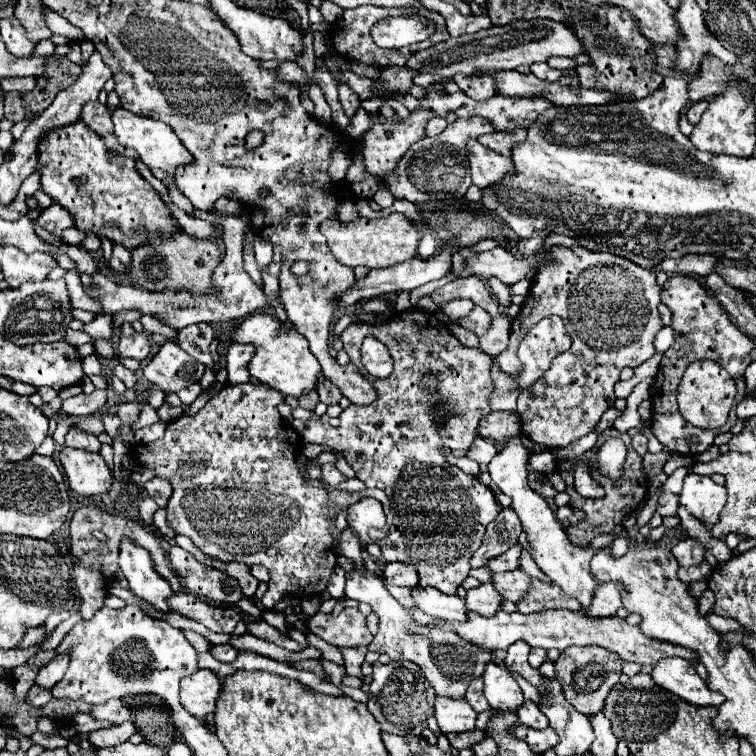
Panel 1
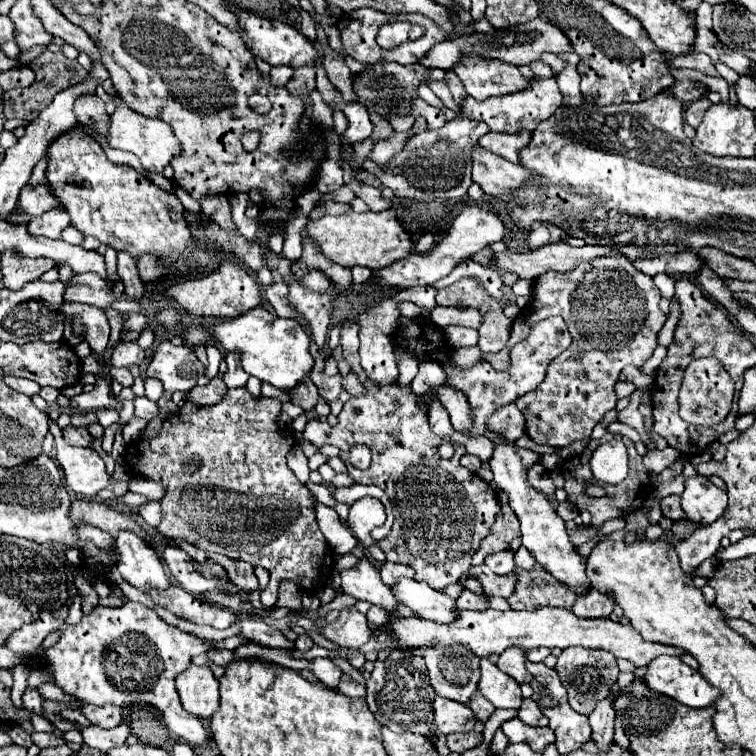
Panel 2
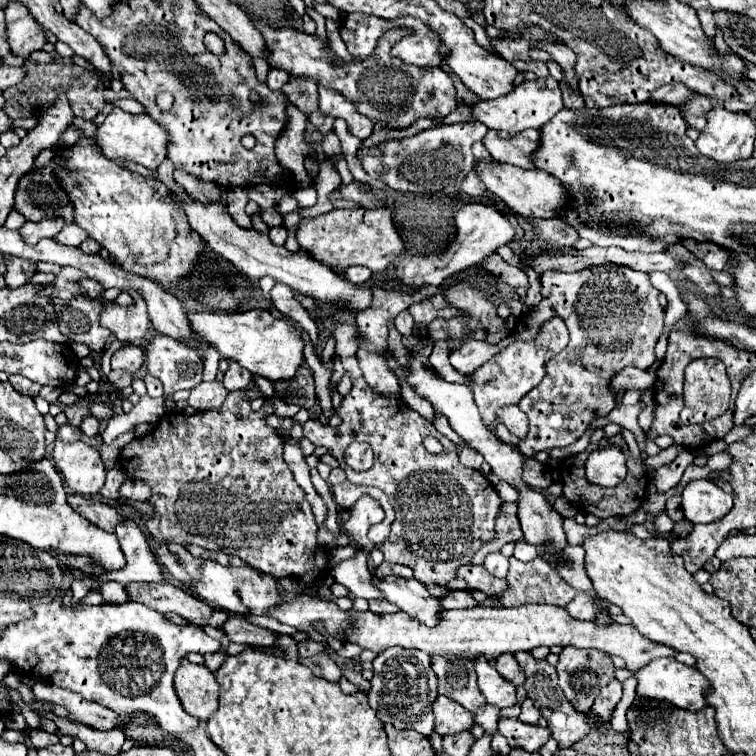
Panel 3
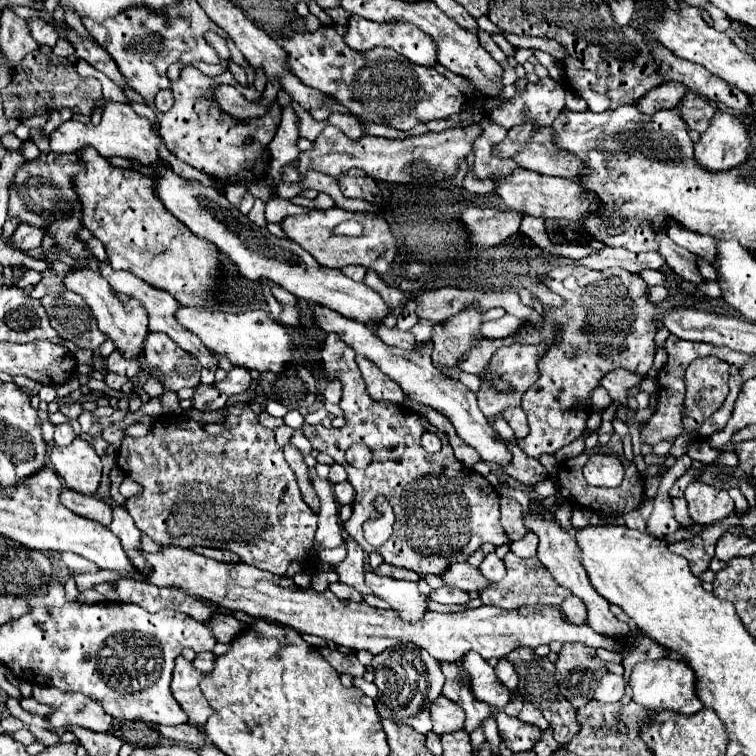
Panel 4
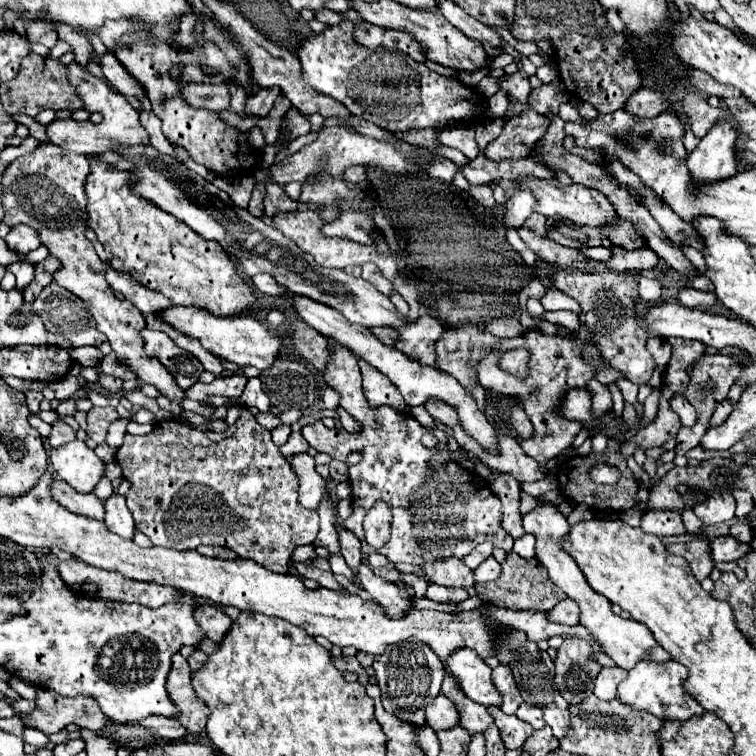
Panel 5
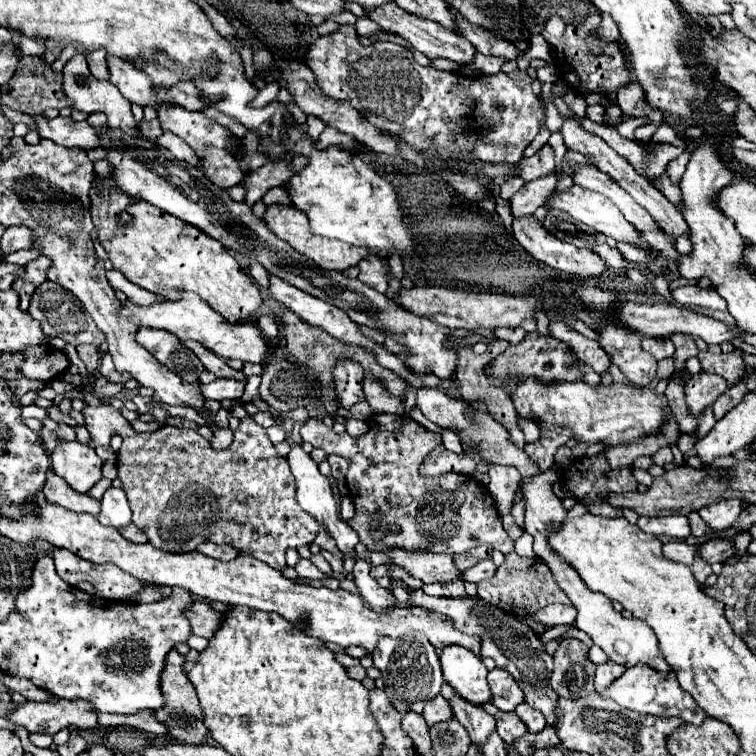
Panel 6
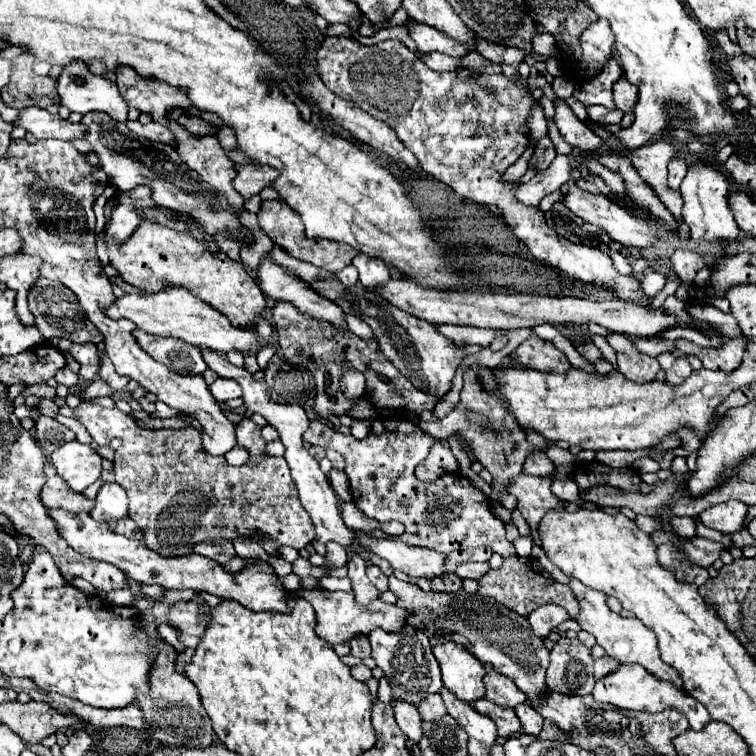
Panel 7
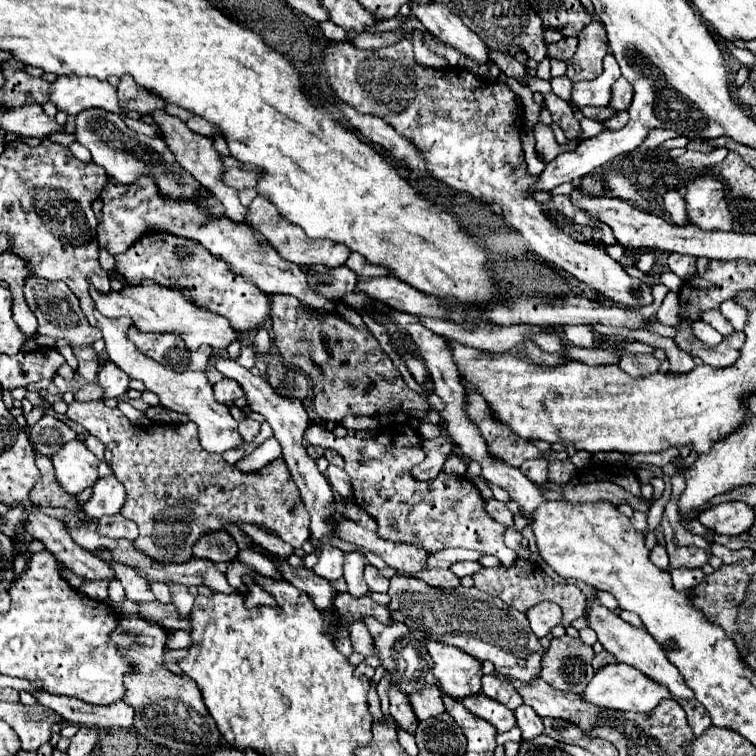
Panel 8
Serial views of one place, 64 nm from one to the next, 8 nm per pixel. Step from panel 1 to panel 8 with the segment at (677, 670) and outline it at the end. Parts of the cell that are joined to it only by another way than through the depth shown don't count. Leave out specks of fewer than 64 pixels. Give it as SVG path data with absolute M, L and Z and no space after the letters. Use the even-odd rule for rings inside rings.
M608 664L602 666L600 670L596 670L594 678L590 680L590 684L586 686L586 690L580 694L580 698L584 702L590 702L594 706L600 708L610 708L610 710L624 710L624 712L650 712L654 710L664 698L670 698L670 692L656 684L654 680L648 680L648 676L644 676L640 670L632 668L630 664ZM690 700L690 702L680 704L680 706L684 708L684 712L688 716L688 724L696 736L702 736L708 730L708 726L712 726L706 708L698 700Z

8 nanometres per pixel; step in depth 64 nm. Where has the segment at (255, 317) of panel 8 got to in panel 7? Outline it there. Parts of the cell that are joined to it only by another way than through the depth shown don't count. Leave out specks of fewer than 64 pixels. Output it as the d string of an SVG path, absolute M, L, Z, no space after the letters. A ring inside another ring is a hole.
M144 220L144 224L136 230L136 236L132 236L124 248L108 244L108 256L110 264L124 282L148 292L156 292L166 286L186 288L196 298L222 312L236 328L252 326L266 308L266 298L256 280L240 264L228 260L228 256L220 252L208 252L204 242L188 236L186 232L174 232L166 226L152 224L150 220Z

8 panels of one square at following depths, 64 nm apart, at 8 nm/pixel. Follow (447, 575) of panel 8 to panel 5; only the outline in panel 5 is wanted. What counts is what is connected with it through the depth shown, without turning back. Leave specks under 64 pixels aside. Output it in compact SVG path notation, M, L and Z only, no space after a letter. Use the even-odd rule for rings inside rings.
M430 584L426 590L426 598L434 602L462 602L468 598L468 592L464 588L444 588L438 584Z

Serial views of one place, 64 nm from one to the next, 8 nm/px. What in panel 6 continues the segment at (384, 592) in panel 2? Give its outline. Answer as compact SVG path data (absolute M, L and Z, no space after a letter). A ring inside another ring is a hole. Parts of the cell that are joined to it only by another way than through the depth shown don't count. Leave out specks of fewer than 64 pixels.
M292 444L292 450L290 450L290 454L288 454L286 458L288 458L290 470L292 470L294 478L296 478L296 488L298 488L296 498L298 498L298 504L300 504L308 514L312 514L320 526L326 528L326 532L330 534L330 538L336 540L338 548L340 548L346 556L348 556L348 554L354 556L354 546L358 544L358 534L356 534L344 520L340 520L340 516L338 516L338 502L336 502L336 498L334 498L334 492L332 492L332 486L330 486L330 478L324 476L324 474L320 474L318 464L312 460L310 454L306 454L306 452L302 450L300 444Z

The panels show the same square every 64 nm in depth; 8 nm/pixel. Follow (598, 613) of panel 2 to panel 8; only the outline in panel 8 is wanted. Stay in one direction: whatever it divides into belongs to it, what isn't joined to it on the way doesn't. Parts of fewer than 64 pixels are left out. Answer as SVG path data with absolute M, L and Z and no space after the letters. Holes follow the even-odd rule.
M540 602L536 606L532 606L528 612L528 622L530 622L530 628L532 632L542 638L542 636L548 636L550 634L550 628L560 624L560 618L562 618L562 610L558 604L554 602Z

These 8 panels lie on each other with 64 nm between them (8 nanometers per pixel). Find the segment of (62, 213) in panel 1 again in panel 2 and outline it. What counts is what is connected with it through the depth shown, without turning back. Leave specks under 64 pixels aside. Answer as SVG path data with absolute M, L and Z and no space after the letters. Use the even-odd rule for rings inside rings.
M50 210L44 216L28 222L30 236L46 236L46 238L60 238L60 232L70 224L70 216L64 210Z

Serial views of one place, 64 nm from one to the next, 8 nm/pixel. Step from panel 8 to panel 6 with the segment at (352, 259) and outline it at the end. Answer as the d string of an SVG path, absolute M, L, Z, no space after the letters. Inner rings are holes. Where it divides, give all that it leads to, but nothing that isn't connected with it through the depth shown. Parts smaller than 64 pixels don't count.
M366 256L358 262L360 268L360 276L358 280L362 280L364 284L368 284L370 288L378 290L378 292L386 292L388 288L388 264L380 258L380 256Z

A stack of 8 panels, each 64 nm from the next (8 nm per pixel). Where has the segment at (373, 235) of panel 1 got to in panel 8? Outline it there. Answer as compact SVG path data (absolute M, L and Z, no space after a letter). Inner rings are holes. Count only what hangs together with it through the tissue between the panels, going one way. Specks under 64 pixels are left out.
M254 198L252 204L248 206L248 216L246 216L246 222L258 230L274 248L276 252L284 258L284 260L290 260L298 266L316 266L316 264L322 264L322 266L340 266L346 262L350 250L344 248L344 244L338 244L338 242L332 242L332 240L312 240L306 236L306 232L302 228L296 228L296 224L288 224L288 220L284 220L276 208L272 208L272 204L268 204L268 200L264 198Z

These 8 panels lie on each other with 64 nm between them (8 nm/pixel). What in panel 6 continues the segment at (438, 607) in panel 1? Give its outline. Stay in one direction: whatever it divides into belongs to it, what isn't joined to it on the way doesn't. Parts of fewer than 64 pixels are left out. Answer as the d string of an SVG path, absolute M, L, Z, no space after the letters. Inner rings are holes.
M362 558L356 560L354 570L354 584L358 586L358 592L362 596L362 602L372 608L372 610L386 610L390 606L396 606L396 598L392 596L392 592L388 588L380 588L378 582L370 576L370 564Z

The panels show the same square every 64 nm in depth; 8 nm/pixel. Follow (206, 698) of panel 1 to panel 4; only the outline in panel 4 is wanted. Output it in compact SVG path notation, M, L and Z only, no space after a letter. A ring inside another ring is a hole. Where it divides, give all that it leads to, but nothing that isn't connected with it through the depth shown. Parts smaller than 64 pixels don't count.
M182 656L176 658L174 676L172 676L172 694L176 702L182 706L182 710L188 714L188 724L196 728L200 728L212 714L210 704L206 702L206 698L198 688L200 676L202 672L192 668L188 660L184 660Z

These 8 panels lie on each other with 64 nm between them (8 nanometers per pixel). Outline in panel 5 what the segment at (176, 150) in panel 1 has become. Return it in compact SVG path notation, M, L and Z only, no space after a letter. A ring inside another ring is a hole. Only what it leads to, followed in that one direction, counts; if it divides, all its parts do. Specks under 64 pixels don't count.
M72 62L72 64L68 64L68 82L74 86L76 94L80 96L84 110L100 112L104 116L104 120L99 124L76 122L72 118L52 120L50 124L46 124L46 134L54 144L58 144L64 150L72 150L72 152L85 155L115 151L119 145L148 144L148 134L138 122L138 112L130 106L130 102L124 96L120 96L118 92L112 92L104 80L94 78L78 62Z

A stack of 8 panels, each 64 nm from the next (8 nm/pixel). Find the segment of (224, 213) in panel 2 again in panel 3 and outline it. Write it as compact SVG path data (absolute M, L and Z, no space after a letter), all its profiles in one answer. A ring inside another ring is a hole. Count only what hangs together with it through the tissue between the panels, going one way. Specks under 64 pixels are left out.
M178 169L174 170L173 176L192 198L197 198L203 204L210 201L226 204L226 188L220 188L211 182L204 182Z

